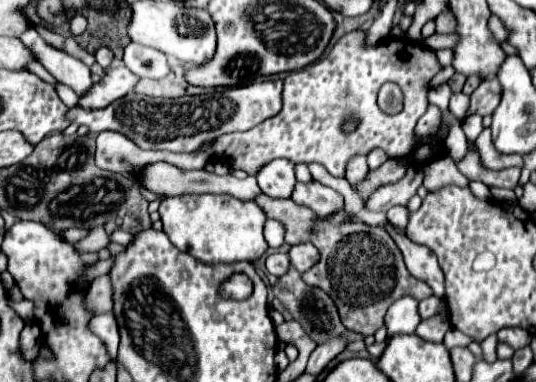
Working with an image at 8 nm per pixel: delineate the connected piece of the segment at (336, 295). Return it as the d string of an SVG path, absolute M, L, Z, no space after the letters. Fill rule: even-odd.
M256 195L256 203L264 207L266 219L280 221L286 235L294 235L294 243L310 241L318 247L322 255L320 263L308 269L302 277L308 285L324 289L336 301L342 323L348 329L362 335L374 335L376 329L384 325L384 315L396 299L410 295L420 301L432 295L432 289L424 281L418 281L408 273L400 249L384 229L370 227L362 221L336 227L312 213L308 207L300 207L290 199Z

